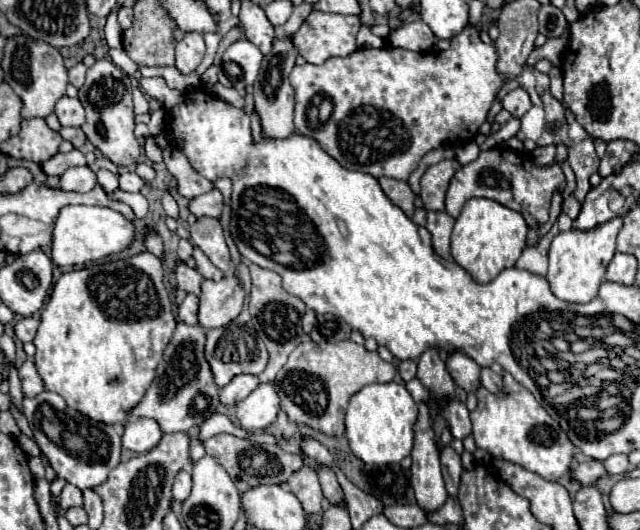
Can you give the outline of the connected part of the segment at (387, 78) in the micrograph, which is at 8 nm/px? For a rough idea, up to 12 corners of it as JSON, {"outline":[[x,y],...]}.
{"outline":[[475,27],[295,65],[295,129],[407,181],[503,87]]}

